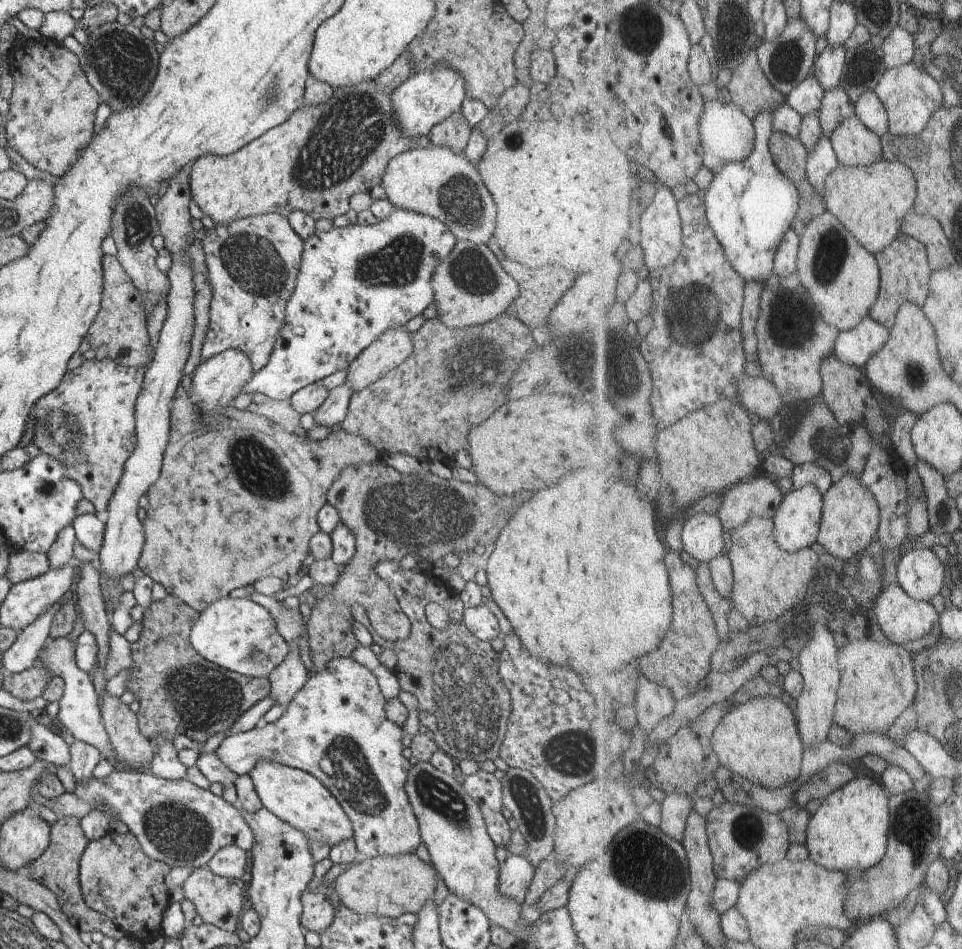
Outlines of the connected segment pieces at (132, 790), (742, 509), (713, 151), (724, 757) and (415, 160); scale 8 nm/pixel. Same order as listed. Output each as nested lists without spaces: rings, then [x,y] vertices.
[[[114,770],[108,778],[97,780],[90,776],[88,782],[76,786],[72,792],[77,798],[90,805],[104,802],[118,815],[119,820],[128,826],[129,831],[138,838],[142,850],[154,860],[165,862],[171,868],[176,866],[206,866],[207,862],[224,846],[236,845],[242,850],[254,848],[254,832],[240,814],[238,805],[230,804],[223,797],[214,795],[210,789],[204,790],[187,778],[166,780],[150,772],[134,770]]]
[[[756,477],[728,491],[719,515],[725,522],[725,529],[732,532],[754,517],[775,517],[787,496],[773,477]]]
[[[715,99],[707,102],[702,136],[707,152],[705,166],[714,174],[720,174],[728,164],[740,163],[754,154],[758,132],[755,120],[740,105],[735,102],[725,104]]]
[[[760,696],[742,703],[729,710],[718,727],[709,731],[720,762],[758,784],[779,789],[802,776],[805,738],[799,718],[780,696]]]
[[[430,146],[417,147],[397,154],[386,166],[381,182],[388,202],[393,207],[411,210],[424,216],[437,218],[454,234],[457,240],[467,240],[476,244],[486,245],[495,236],[497,208],[494,198],[484,184],[477,166],[470,164],[464,153],[456,154],[448,147]]]

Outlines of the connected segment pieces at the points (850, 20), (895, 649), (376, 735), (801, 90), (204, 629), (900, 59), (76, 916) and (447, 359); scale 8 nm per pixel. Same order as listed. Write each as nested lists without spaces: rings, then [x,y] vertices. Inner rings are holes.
[[[836,1],[833,8],[831,29],[827,35],[829,45],[846,47],[848,40],[854,36],[856,28],[860,24],[858,12],[860,10],[855,2]]]
[[[871,638],[852,642],[842,652],[841,665],[845,676],[843,677],[840,702],[837,706],[836,721],[839,721],[840,726],[845,726],[857,735],[894,734],[894,724],[906,710],[914,706],[920,692],[921,686],[917,675],[916,655],[898,643],[884,644]]]
[[[338,657],[335,659],[330,659],[326,663],[326,668],[321,672],[311,672],[306,684],[302,687],[302,690],[294,696],[287,706],[287,710],[282,714],[282,716],[273,723],[261,723],[250,730],[243,733],[235,734],[234,736],[228,736],[220,743],[220,746],[215,750],[216,756],[220,758],[222,764],[226,766],[237,774],[238,776],[242,774],[249,774],[254,770],[254,767],[258,762],[264,762],[264,760],[273,760],[276,762],[281,762],[282,764],[299,768],[300,770],[309,772],[312,776],[315,776],[322,782],[322,784],[329,790],[330,794],[340,803],[346,816],[350,818],[352,822],[352,828],[354,828],[354,840],[357,846],[358,852],[362,852],[368,857],[378,857],[378,856],[392,856],[396,854],[414,854],[415,850],[421,842],[421,836],[419,831],[419,824],[416,820],[414,811],[410,804],[407,792],[405,790],[406,781],[408,780],[408,772],[413,766],[410,765],[408,761],[408,751],[407,751],[407,741],[403,739],[404,730],[402,727],[394,724],[392,720],[386,718],[385,714],[385,704],[387,701],[378,686],[378,680],[374,678],[374,674],[358,664],[353,657]]]
[[[810,75],[791,95],[789,95],[789,103],[802,114],[805,118],[821,112],[823,102],[829,91],[815,75]]]
[[[228,595],[210,604],[200,614],[189,631],[190,644],[202,658],[222,668],[248,677],[269,678],[288,654],[288,643],[276,630],[272,614],[246,597]]]
[[[899,26],[884,43],[888,68],[902,68],[912,64],[916,58],[916,48],[914,33]]]
[[[59,816],[58,820],[51,824],[50,842],[44,854],[38,860],[27,865],[26,873],[55,894],[60,910],[80,931],[101,931],[104,928],[102,922],[106,922],[106,918],[85,903],[79,883],[79,862],[89,843],[82,826],[80,826],[80,821],[74,816]]]
[[[505,312],[486,324],[462,329],[450,328],[439,318],[426,319],[421,328],[411,335],[412,354],[400,366],[389,370],[384,378],[377,379],[372,386],[351,396],[348,414],[339,428],[350,434],[360,435],[364,440],[380,438],[386,446],[384,450],[388,450],[386,454],[394,450],[402,450],[424,460],[422,450],[428,450],[428,452],[432,450],[432,452],[442,454],[444,458],[452,458],[460,450],[469,450],[468,432],[480,422],[488,420],[506,402],[504,384],[508,382],[512,370],[516,370],[516,366],[522,362],[522,358],[532,348],[536,348],[536,341],[529,327]]]

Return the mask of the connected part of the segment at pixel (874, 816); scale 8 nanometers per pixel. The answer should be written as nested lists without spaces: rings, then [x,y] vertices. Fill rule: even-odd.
[[[863,777],[849,782],[844,788],[840,788],[827,797],[822,808],[813,815],[809,830],[809,846],[812,858],[818,864],[830,870],[842,870],[849,873],[855,871],[867,872],[880,864],[889,853],[892,832],[892,808],[891,790],[874,778]]]

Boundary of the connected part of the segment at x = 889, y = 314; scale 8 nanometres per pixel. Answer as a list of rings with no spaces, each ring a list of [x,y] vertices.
[[[904,232],[892,246],[877,255],[883,270],[883,283],[880,300],[872,309],[871,317],[893,329],[897,325],[902,306],[907,302],[915,302],[921,307],[928,302],[932,294],[931,284],[935,270],[931,263],[929,246]]]

